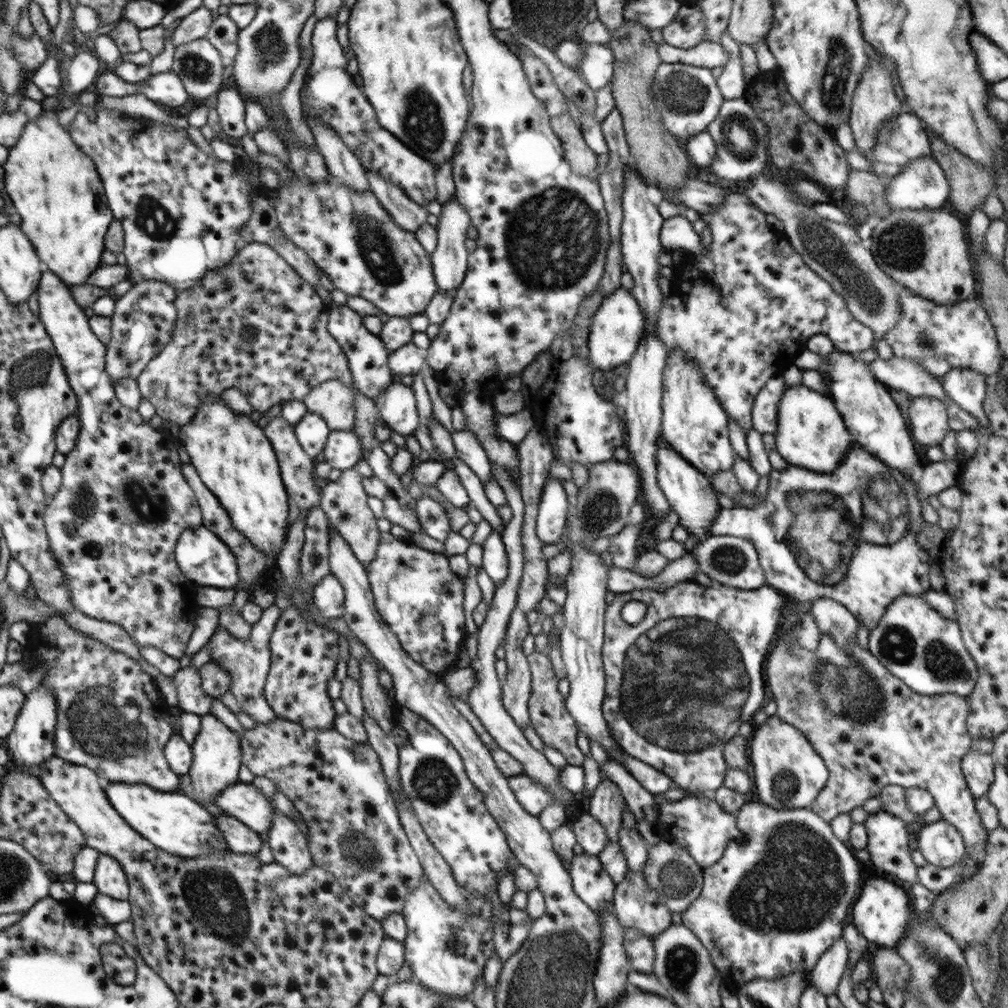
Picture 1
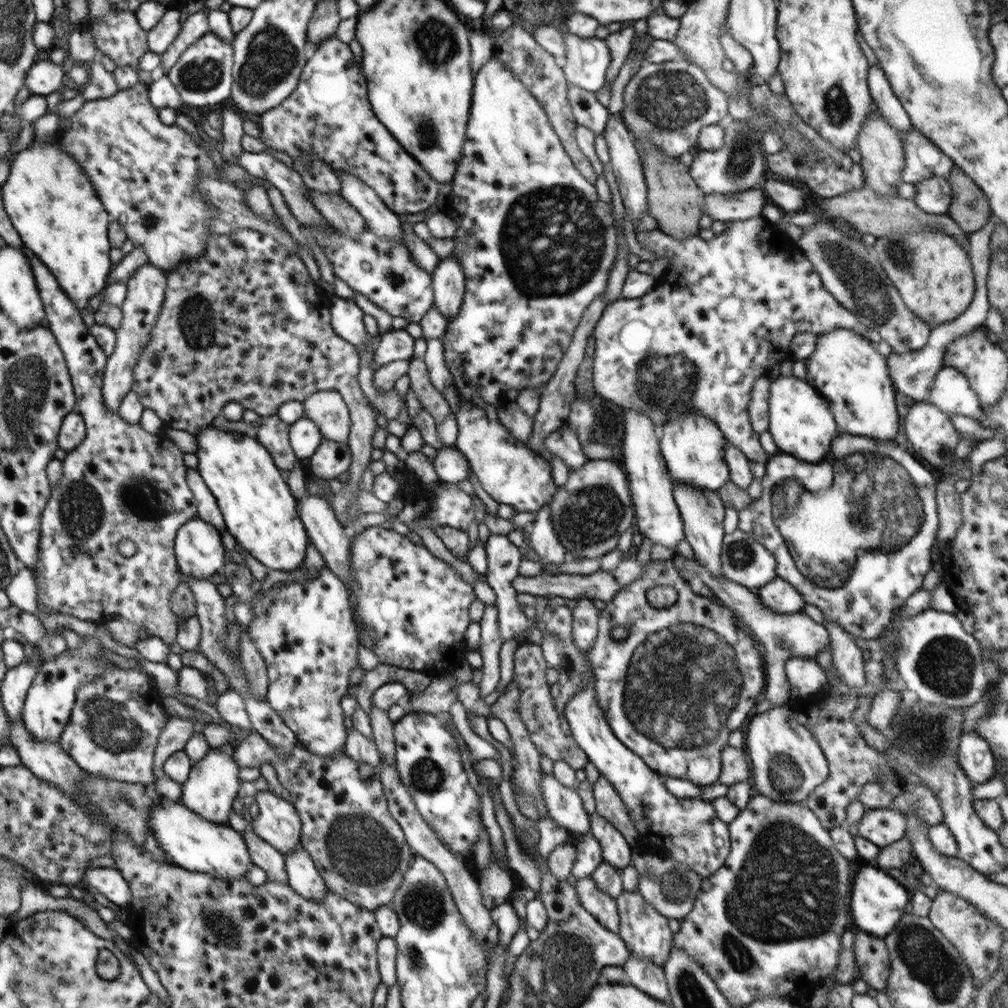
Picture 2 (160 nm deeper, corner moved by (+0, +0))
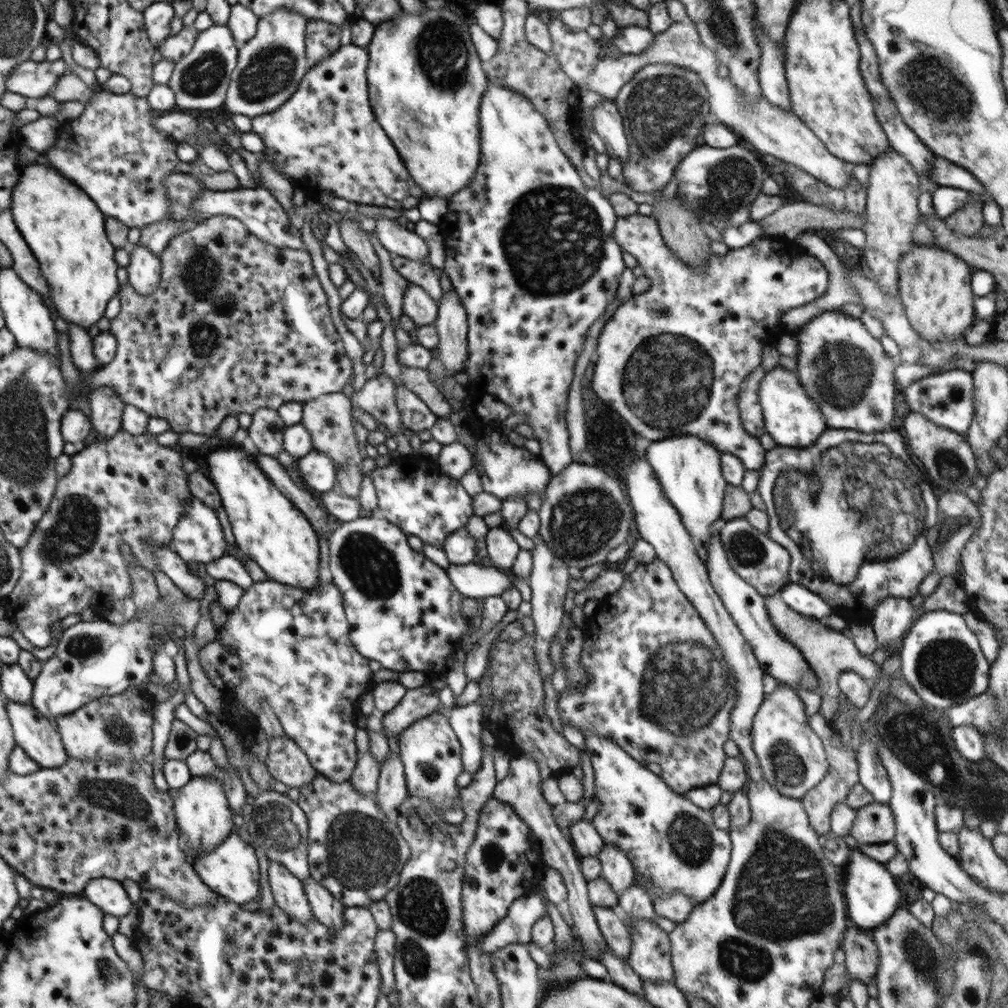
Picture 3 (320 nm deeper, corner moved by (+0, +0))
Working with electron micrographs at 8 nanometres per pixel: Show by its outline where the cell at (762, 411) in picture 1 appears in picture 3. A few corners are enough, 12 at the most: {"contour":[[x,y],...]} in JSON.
{"contour":[[765,368],[746,375],[737,400],[744,430],[758,438],[765,420],[758,385]]}

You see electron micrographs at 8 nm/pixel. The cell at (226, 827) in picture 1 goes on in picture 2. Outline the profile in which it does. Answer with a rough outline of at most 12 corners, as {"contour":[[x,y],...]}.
{"contour":[[254,832],[241,834],[267,880],[288,883],[284,854]]}

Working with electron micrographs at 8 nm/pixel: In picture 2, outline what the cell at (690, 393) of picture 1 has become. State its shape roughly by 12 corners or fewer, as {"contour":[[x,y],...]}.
{"contour":[[697,412],[659,431],[673,483],[718,491],[727,440]]}

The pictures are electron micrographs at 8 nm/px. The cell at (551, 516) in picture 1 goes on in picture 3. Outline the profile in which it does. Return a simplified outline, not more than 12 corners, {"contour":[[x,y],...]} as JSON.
{"contour":[[534,538],[535,659],[543,681],[556,668],[550,645],[560,628],[570,573]]}

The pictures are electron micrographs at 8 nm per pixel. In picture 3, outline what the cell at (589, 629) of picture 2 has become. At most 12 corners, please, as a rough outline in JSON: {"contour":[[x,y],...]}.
{"contour":[[584,737],[592,826],[655,896],[702,904],[731,859],[710,810]]}

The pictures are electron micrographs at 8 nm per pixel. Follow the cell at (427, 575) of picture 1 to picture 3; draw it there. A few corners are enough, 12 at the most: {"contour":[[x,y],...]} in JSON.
{"contour":[[377,513],[327,541],[354,648],[446,673],[470,621]]}

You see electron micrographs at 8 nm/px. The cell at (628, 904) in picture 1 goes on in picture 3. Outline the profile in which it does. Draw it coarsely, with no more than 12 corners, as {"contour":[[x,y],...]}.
{"contour":[[632,918],[627,962],[643,981],[673,982],[669,934]]}

